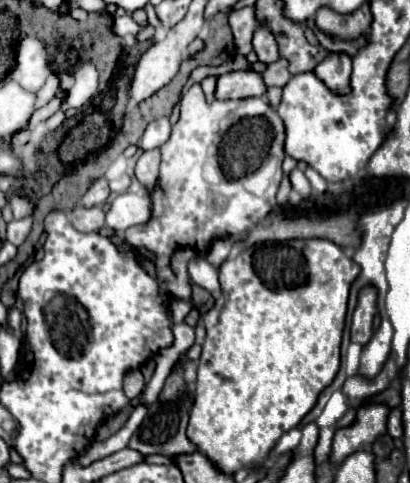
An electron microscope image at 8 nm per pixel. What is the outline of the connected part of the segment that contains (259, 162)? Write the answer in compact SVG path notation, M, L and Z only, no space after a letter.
M194 84L180 100L180 120L172 126L168 142L160 148L162 164L158 186L152 192L152 218L144 226L126 230L126 240L144 246L156 254L160 290L172 292L176 298L190 298L190 278L186 262L192 256L206 256L212 240L240 238L256 226L278 202L276 192L282 182L284 160L284 124L274 108L262 98L214 100L206 104L200 84Z

